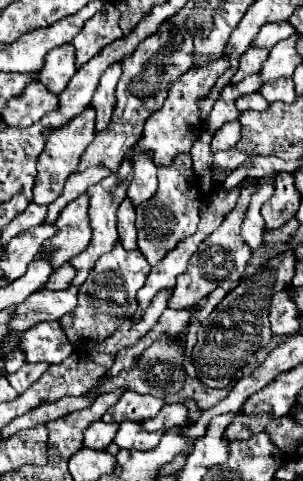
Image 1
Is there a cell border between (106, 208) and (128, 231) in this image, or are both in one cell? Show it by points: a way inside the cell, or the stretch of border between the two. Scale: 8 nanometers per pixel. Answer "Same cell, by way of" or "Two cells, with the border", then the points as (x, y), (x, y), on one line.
Two cells, with the border (119, 241), (119, 232), (117, 229), (117, 211), (118, 206), (120, 206), (120, 204), (124, 201)

